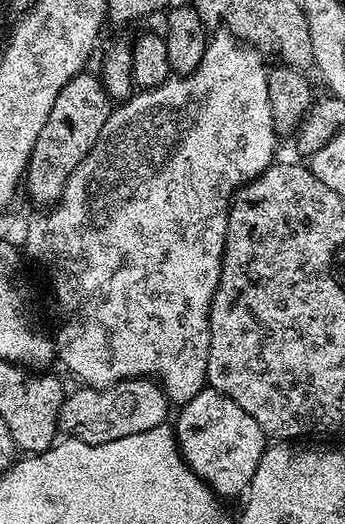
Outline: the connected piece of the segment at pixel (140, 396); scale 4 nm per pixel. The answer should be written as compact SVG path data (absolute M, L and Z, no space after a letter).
M148 378L119 379L112 386L100 390L78 386L71 396L67 395L58 411L59 429L67 437L76 430L76 440L86 426L86 442L103 444L116 438L124 438L128 434L140 434L144 430L163 427L166 421L166 406L168 400L163 389Z

